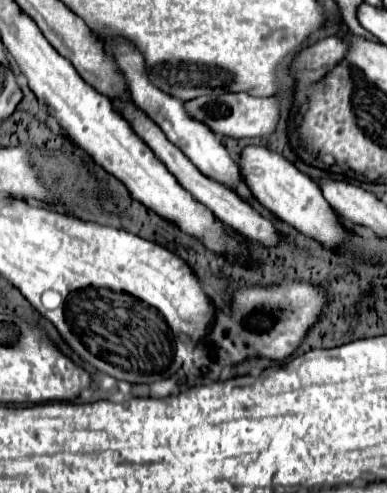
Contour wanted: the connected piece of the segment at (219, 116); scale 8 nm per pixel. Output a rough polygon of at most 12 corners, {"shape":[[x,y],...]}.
{"shape":[[203,95],[187,111],[217,137],[275,131],[273,97]]}

